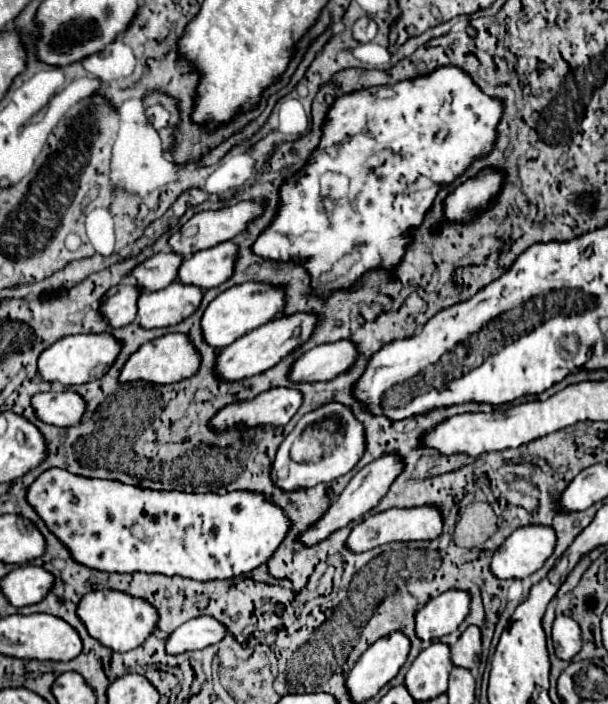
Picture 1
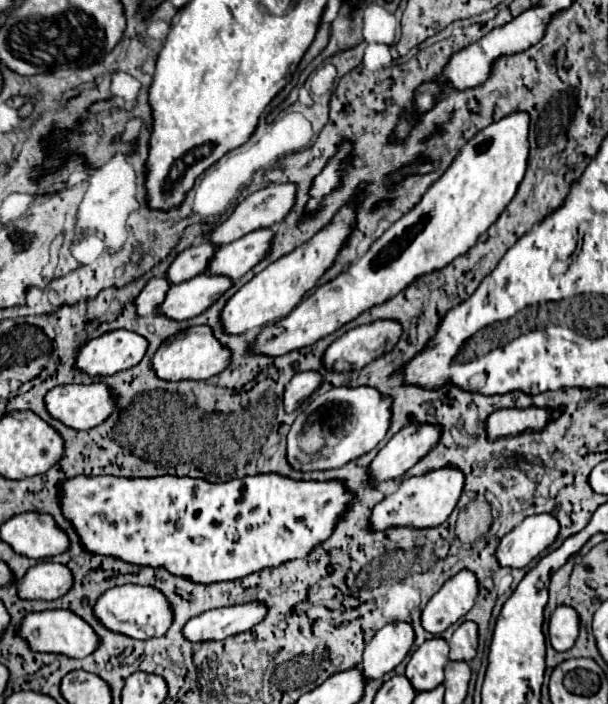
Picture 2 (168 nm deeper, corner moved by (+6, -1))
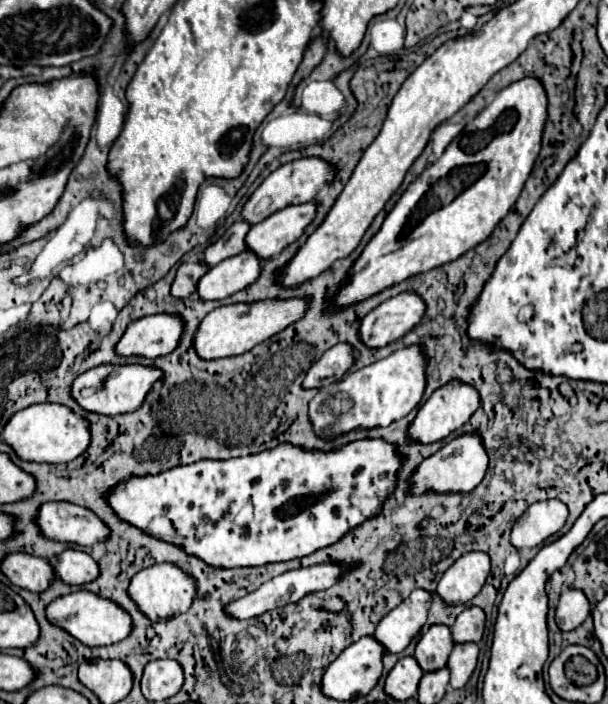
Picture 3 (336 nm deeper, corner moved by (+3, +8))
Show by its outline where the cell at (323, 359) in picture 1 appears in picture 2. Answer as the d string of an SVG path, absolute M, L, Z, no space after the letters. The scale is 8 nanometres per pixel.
M375 320L357 326L337 338L325 352L325 366L337 372L361 370L379 356L391 352L403 334L397 320Z

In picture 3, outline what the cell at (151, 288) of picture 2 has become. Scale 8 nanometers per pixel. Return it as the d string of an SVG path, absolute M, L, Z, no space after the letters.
M182 263L174 275L174 281L172 281L172 287L170 287L170 293L174 297L188 297L196 291L196 283L198 279L206 273L206 265L202 263Z

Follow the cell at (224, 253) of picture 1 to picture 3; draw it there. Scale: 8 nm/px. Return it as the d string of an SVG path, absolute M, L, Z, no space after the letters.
M314 203L290 205L268 219L250 227L246 235L246 251L256 253L262 261L278 255L286 245L296 241L316 213Z

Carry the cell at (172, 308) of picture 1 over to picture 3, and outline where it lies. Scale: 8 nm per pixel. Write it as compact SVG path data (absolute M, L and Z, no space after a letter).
M244 251L210 267L204 273L204 277L200 277L196 293L202 301L224 299L254 283L258 275L260 275L260 259L254 253Z

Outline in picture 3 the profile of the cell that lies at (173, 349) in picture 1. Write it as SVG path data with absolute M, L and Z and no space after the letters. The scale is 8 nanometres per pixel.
M288 299L288 301L260 301L252 305L226 305L208 313L194 335L194 349L200 359L214 361L224 357L234 357L250 351L254 345L266 341L268 337L280 333L290 323L300 319L306 311L306 299Z

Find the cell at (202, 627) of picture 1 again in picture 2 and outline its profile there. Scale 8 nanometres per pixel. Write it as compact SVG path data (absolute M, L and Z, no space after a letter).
M247 602L227 608L207 610L191 618L185 624L185 638L191 642L205 642L205 640L223 640L233 634L241 634L255 624L259 624L267 616L267 606L263 602Z

